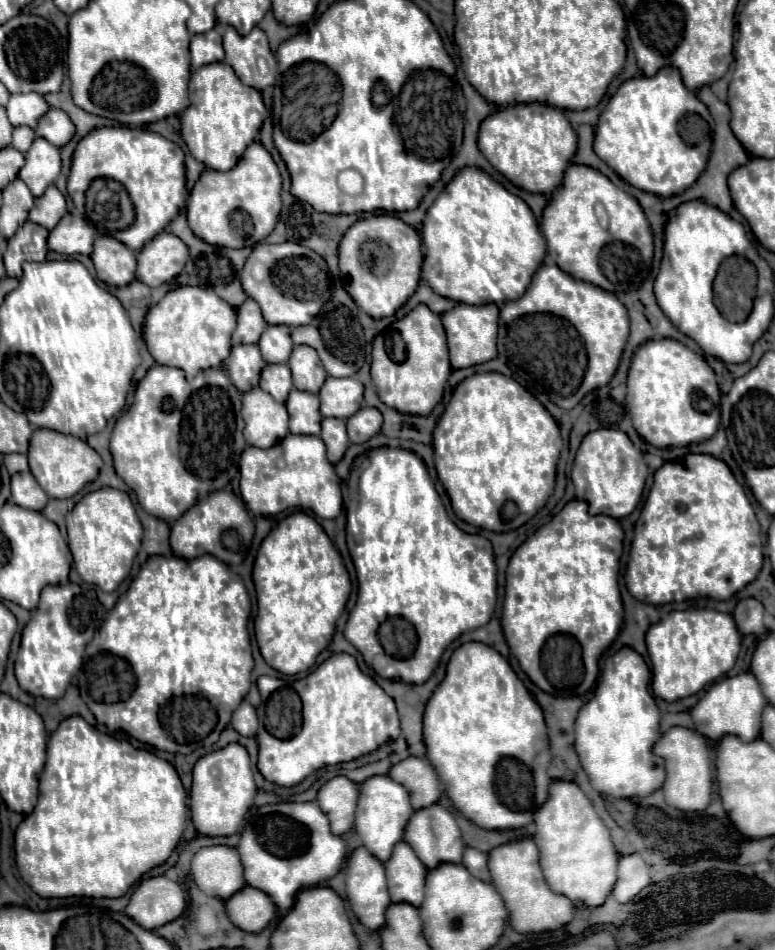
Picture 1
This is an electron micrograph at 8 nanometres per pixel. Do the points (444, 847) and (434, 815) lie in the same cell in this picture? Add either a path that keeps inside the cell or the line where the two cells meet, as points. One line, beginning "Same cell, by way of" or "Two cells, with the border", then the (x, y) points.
Same cell, by way of (443, 829)

